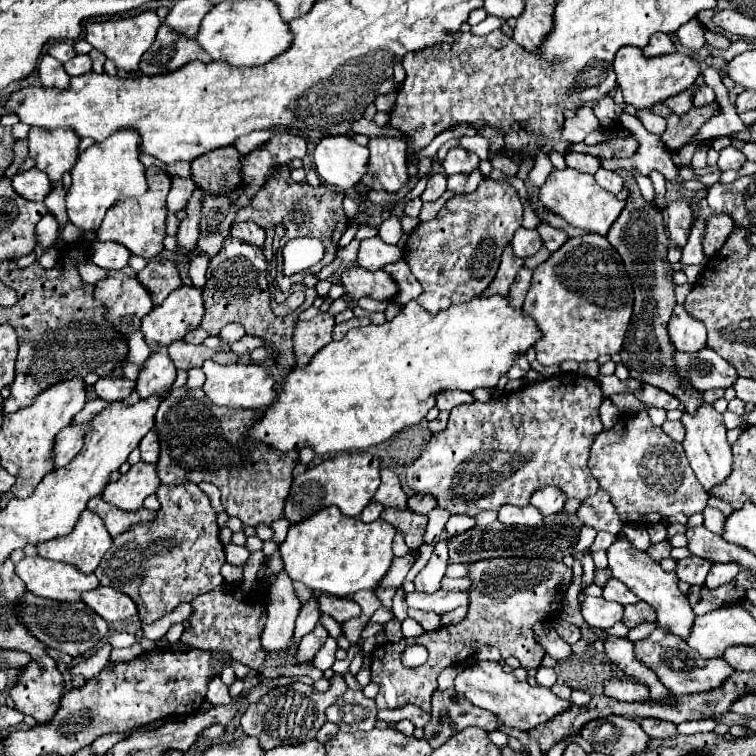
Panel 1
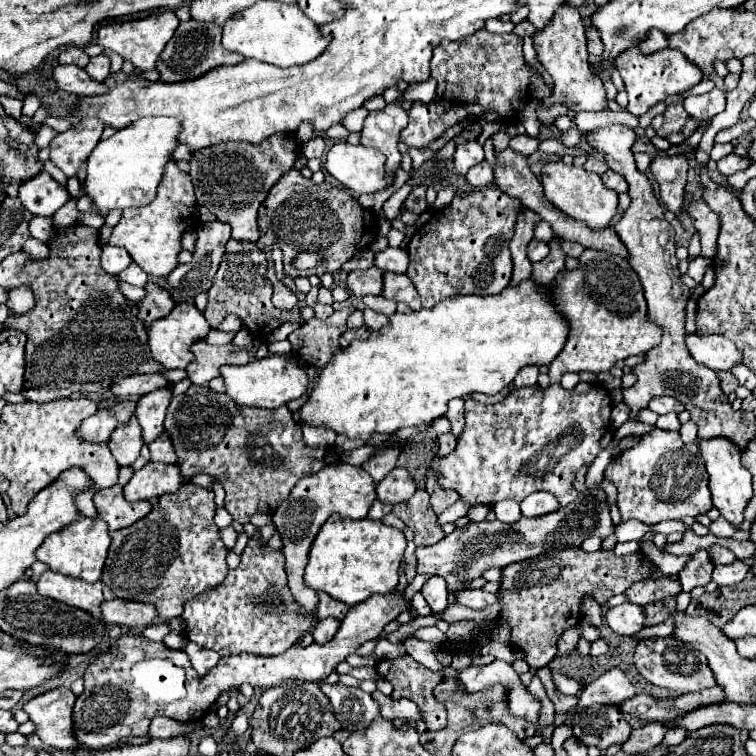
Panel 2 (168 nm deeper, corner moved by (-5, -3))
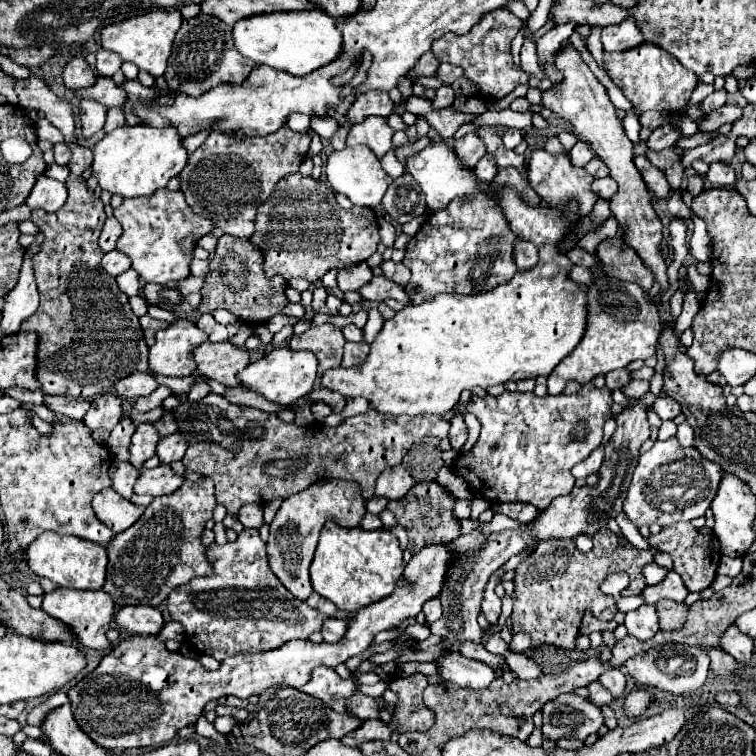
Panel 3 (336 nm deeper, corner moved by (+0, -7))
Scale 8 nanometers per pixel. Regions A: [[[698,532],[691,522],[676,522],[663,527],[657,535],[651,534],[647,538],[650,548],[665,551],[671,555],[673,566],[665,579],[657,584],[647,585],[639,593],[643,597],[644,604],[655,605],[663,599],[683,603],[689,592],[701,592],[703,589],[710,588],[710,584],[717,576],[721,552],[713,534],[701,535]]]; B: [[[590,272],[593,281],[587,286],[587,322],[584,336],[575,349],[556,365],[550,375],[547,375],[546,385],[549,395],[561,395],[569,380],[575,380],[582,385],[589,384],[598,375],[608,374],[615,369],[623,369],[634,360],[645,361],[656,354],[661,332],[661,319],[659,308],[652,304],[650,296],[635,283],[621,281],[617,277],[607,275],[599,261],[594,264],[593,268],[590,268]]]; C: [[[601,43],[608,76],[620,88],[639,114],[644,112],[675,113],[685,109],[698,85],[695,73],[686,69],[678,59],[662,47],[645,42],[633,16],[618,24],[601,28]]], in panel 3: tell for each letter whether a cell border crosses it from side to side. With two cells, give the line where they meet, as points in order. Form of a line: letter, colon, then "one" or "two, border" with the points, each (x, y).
A: two, border (671, 570), (674, 570), (681, 578), (688, 592)
B: one
C: two, border (645, 42), (627, 50), (605, 52)

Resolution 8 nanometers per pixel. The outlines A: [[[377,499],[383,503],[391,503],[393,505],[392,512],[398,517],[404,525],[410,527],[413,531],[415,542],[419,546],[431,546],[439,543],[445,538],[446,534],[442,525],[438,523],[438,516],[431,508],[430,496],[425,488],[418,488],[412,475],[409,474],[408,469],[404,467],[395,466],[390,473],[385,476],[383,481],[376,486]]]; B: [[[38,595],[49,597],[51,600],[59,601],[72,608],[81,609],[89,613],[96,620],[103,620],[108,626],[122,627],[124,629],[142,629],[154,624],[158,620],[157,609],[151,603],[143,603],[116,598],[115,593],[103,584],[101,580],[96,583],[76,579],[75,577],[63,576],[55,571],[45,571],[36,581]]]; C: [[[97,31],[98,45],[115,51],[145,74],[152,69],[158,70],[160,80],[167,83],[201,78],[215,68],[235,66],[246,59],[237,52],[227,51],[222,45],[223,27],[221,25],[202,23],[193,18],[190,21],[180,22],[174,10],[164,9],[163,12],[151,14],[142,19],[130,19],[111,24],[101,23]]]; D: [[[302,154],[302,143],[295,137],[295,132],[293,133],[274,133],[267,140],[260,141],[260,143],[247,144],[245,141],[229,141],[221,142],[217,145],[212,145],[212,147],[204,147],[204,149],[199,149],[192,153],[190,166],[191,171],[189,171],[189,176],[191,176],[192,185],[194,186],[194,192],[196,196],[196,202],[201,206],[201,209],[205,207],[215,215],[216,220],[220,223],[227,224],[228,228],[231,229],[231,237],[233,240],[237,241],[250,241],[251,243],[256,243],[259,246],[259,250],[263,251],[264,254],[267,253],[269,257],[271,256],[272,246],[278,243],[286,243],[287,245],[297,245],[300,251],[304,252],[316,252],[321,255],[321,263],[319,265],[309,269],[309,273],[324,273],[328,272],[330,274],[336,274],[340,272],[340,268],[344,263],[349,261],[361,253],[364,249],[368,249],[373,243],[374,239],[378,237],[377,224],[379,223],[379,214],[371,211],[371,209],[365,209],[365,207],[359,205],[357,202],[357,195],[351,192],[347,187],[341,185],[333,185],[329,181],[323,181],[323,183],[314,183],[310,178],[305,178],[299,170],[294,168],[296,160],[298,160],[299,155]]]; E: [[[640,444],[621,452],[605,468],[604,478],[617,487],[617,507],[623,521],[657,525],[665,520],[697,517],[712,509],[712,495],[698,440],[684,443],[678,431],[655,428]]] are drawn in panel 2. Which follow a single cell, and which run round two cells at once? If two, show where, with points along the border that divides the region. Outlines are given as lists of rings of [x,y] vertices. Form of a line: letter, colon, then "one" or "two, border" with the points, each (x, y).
A: two, border (418, 488), (409, 498), (398, 502), (394, 506)
B: two, border (116, 598), (106, 600), (101, 605), (102, 619)
C: two, border (180, 22), (160, 53), (155, 64), (156, 68)
D: two, border (294, 168), (288, 170), (268, 190), (258, 206), (256, 220), (259, 236), (256, 242)
E: one

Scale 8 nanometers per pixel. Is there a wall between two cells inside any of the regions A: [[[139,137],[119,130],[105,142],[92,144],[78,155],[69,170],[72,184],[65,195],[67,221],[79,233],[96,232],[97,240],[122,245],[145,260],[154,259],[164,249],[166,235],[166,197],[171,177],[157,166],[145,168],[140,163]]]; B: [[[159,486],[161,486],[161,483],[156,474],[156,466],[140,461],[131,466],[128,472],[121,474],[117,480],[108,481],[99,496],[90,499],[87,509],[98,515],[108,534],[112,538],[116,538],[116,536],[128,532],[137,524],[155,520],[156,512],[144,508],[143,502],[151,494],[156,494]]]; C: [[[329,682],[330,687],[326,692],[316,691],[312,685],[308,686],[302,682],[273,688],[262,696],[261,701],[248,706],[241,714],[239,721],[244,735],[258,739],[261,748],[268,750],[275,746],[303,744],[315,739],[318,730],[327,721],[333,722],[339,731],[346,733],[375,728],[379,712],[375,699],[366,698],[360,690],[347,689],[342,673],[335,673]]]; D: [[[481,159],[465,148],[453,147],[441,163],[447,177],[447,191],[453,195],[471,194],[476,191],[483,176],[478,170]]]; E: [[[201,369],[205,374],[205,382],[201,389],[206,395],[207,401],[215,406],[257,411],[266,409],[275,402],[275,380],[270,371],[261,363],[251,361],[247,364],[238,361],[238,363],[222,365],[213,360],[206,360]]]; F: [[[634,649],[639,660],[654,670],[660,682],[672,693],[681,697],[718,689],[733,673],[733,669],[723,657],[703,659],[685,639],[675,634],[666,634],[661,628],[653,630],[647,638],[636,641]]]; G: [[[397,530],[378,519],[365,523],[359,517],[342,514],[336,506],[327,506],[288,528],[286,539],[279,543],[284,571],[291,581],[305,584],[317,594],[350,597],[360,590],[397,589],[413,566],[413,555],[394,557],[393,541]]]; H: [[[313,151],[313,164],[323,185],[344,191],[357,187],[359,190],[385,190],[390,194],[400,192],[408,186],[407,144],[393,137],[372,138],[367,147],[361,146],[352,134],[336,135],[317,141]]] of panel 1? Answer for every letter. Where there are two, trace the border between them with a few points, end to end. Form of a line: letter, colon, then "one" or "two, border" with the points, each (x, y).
A: two, border (145, 168), (145, 191), (138, 196), (118, 199), (104, 213), (97, 231)
B: two, border (98, 497), (125, 510), (143, 507)
C: two, border (347, 689), (324, 711), (327, 720)
D: two, border (477, 170), (475, 169), (470, 173), (453, 173), (446, 176)
E: one
F: one
G: two, border (395, 557), (379, 581), (378, 587)
H: two, border (367, 146), (366, 170), (358, 179), (356, 186)

